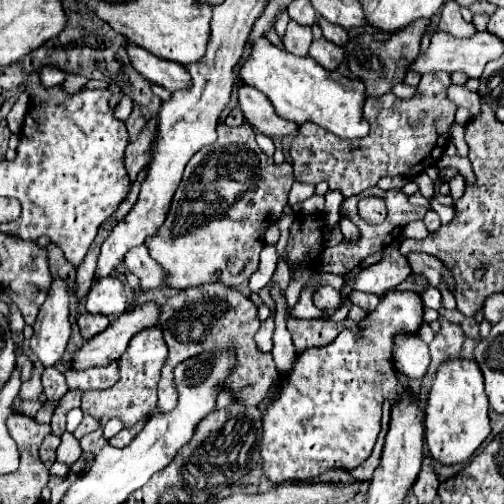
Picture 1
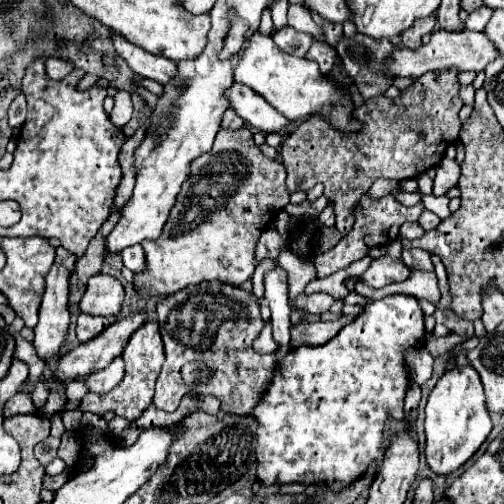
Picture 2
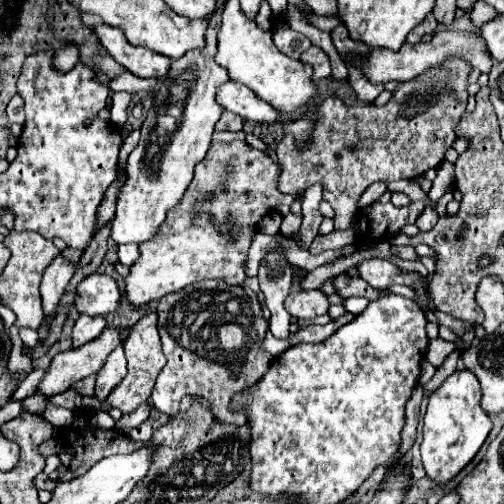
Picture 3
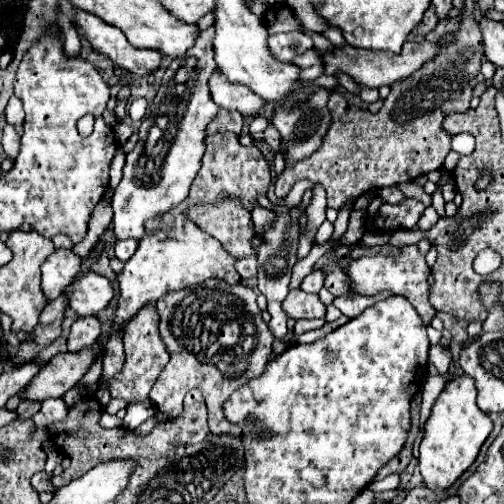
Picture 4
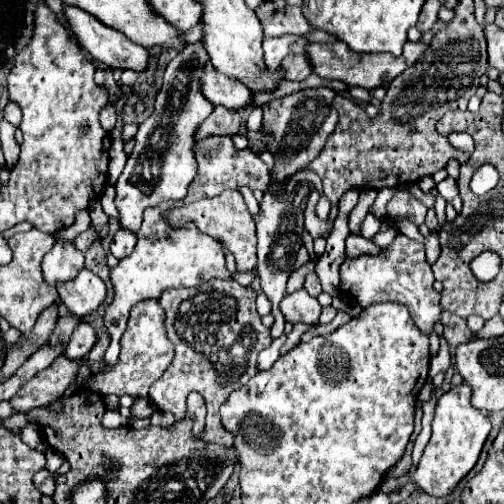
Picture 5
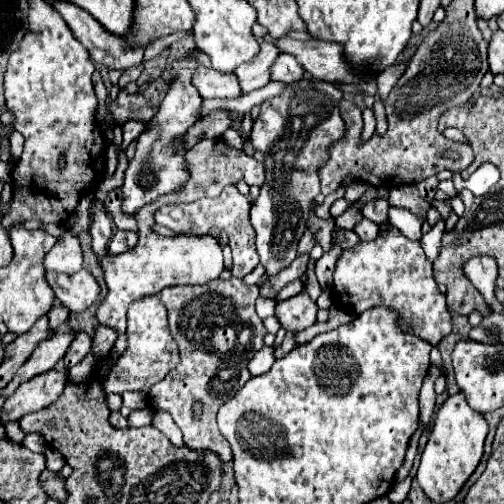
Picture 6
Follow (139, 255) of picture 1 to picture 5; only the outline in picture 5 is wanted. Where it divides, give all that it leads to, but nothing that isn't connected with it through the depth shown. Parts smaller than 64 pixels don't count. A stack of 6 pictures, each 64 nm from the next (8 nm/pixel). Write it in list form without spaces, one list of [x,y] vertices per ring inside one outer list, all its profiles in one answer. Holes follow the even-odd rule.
[[[122,228],[114,234],[112,244],[110,244],[110,252],[112,252],[112,256],[116,256],[120,260],[120,258],[128,256],[134,250],[134,246],[136,246],[136,234],[124,232],[124,228]]]

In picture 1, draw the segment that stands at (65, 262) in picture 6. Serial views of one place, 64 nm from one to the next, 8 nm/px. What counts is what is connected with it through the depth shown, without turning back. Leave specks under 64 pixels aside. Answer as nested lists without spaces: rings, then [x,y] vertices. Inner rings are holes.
[[[54,278],[46,302],[42,304],[34,322],[34,336],[30,338],[32,352],[40,358],[44,368],[54,366],[70,338],[70,308],[68,308],[68,284],[62,278]]]

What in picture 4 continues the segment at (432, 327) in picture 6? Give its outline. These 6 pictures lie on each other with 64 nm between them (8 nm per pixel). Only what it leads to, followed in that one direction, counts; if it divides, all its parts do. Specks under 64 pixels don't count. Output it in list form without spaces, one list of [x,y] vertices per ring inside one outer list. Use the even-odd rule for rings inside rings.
[[[416,244],[400,248],[400,256],[362,256],[358,260],[350,260],[350,264],[344,272],[350,278],[352,292],[356,292],[360,296],[376,296],[376,294],[388,290],[392,294],[398,294],[398,296],[404,296],[406,300],[410,300],[412,306],[416,306],[416,312],[418,312],[418,316],[422,316],[422,322],[426,326],[430,326],[430,320],[436,316],[436,310],[428,300],[430,298],[430,284],[428,284],[430,268],[426,264],[424,254],[418,250]]]

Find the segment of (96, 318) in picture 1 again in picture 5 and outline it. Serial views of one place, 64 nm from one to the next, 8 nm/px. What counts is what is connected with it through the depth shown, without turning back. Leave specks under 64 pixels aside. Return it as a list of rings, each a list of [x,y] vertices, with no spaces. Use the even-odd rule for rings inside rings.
[[[78,324],[78,328],[72,332],[72,336],[68,340],[68,346],[66,346],[64,354],[70,360],[80,360],[90,352],[94,342],[96,342],[94,328],[90,324]]]

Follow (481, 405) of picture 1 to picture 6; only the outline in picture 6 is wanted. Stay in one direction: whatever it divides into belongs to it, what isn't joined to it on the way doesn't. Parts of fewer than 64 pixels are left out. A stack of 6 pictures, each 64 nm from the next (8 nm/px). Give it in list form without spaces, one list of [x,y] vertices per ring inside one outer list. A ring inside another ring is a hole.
[[[458,392],[448,396],[434,418],[434,428],[428,436],[428,444],[422,452],[418,466],[418,484],[432,502],[450,502],[462,490],[466,480],[474,474],[480,458],[484,454],[484,440],[488,434],[488,424],[480,412],[474,412],[464,394]]]

